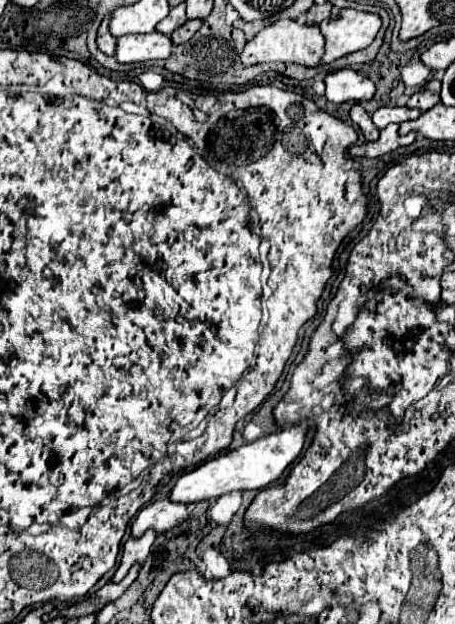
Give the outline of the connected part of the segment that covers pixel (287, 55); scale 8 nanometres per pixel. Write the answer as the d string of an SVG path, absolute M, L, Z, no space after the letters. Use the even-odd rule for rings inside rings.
M284 18L262 28L254 36L254 40L250 40L244 46L240 60L244 62L244 66L262 64L262 62L292 62L306 68L314 68L320 64L322 52L324 52L324 36L320 34L318 26L306 26L306 24L298 24L296 20Z

